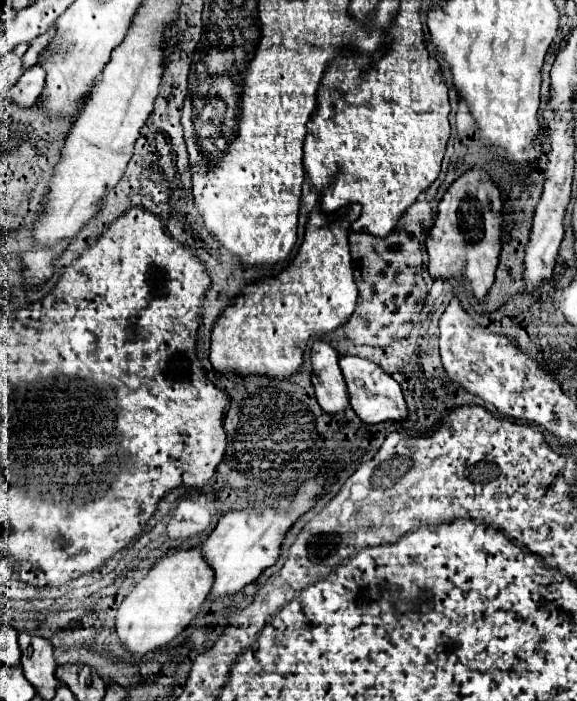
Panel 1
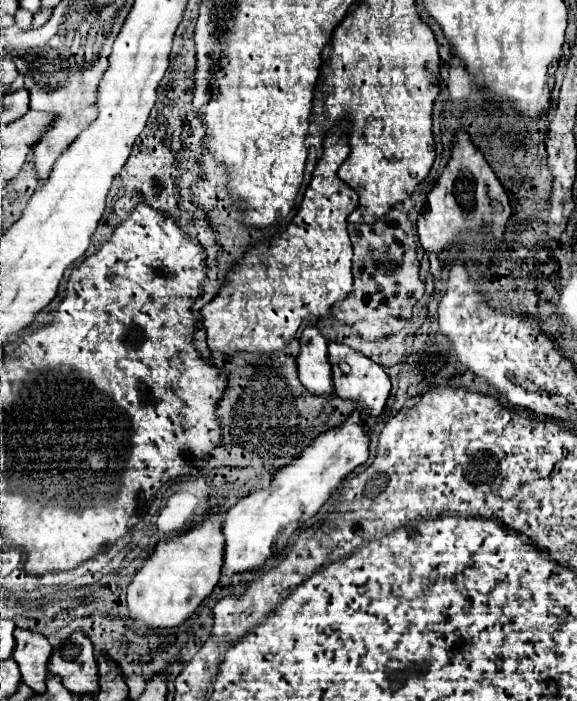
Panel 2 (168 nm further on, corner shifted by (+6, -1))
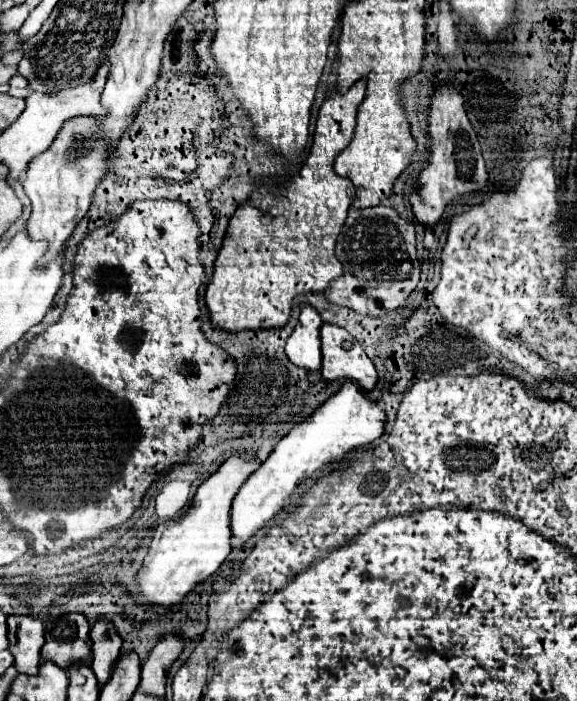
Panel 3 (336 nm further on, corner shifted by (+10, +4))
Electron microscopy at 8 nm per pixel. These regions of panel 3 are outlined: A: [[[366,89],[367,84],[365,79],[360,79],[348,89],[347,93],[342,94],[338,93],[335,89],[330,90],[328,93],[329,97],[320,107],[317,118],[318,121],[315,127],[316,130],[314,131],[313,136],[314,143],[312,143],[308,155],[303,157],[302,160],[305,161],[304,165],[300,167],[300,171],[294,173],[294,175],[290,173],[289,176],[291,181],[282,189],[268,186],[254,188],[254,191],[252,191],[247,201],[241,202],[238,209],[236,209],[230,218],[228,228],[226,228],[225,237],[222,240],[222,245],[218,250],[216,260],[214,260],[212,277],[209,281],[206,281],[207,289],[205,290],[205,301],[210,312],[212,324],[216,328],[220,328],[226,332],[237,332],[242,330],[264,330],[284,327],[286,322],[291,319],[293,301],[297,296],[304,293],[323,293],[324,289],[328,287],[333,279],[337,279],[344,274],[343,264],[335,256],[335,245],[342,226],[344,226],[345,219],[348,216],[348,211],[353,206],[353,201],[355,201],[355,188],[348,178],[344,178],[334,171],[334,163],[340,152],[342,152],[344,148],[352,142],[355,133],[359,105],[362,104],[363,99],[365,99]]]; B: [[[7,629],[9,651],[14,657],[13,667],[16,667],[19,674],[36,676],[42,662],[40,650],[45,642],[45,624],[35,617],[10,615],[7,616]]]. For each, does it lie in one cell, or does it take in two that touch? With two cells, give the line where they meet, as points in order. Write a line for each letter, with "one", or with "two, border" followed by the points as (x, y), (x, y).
A: one
B: one

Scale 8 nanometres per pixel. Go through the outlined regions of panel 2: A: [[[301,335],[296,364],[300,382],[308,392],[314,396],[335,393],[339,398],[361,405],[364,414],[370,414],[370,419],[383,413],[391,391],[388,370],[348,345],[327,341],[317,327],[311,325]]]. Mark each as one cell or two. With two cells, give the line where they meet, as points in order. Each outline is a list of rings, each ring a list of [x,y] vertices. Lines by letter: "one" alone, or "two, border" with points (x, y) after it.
A: two, border (329, 341), (327, 360), (330, 364), (334, 392)

